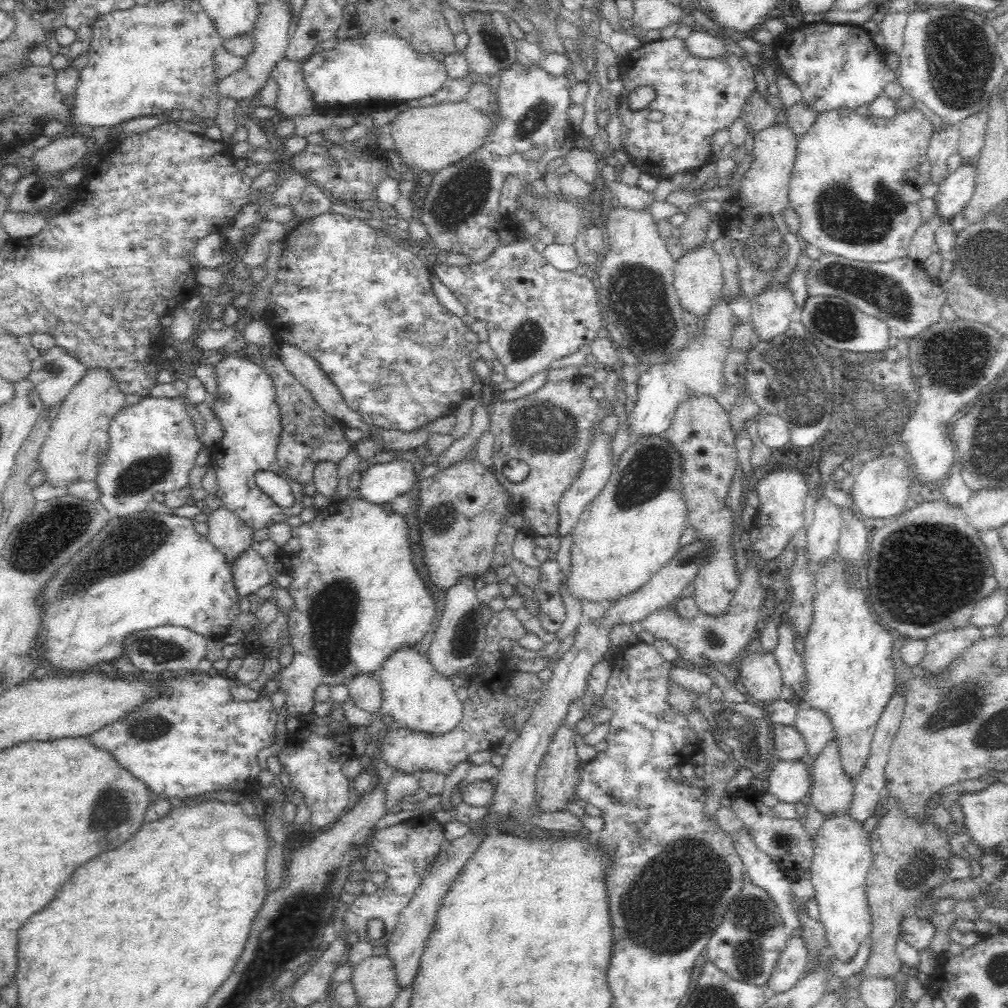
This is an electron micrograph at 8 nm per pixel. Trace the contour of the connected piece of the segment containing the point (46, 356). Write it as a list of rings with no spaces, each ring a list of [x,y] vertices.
[[[54,345],[31,361],[32,372],[28,380],[38,392],[43,410],[58,408],[76,384],[82,382],[87,368],[80,361],[65,354]]]

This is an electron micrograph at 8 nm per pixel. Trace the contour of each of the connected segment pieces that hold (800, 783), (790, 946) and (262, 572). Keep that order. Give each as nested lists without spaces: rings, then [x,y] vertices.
[[[803,760],[796,762],[773,761],[765,773],[766,789],[776,801],[796,804],[805,801],[810,791],[809,765]]]
[[[792,933],[792,940],[788,940],[784,952],[772,968],[771,978],[765,984],[774,995],[789,992],[804,976],[808,955],[799,934]]]
[[[247,549],[230,564],[230,571],[236,591],[240,596],[254,594],[264,585],[272,582],[272,574],[262,556],[252,549]]]

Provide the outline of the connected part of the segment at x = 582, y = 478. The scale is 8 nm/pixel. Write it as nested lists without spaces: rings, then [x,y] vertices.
[[[597,425],[596,442],[592,444],[592,448],[590,448],[590,452],[588,452],[584,466],[581,468],[578,476],[576,476],[576,478],[572,480],[572,484],[564,490],[564,494],[562,494],[560,503],[558,504],[559,524],[557,525],[555,534],[558,540],[562,540],[562,538],[573,534],[574,528],[578,525],[580,516],[584,513],[584,510],[590,505],[590,502],[598,498],[602,490],[604,490],[604,486],[606,486],[609,476],[614,469],[612,463],[610,463],[610,456],[610,443],[606,441],[606,437],[604,437],[599,425]]]

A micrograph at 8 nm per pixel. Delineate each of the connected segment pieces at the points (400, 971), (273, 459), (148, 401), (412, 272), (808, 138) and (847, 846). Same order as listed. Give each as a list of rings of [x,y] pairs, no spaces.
[[[471,833],[456,838],[448,850],[440,856],[440,862],[436,862],[432,866],[432,870],[428,872],[428,876],[422,880],[422,884],[420,884],[419,890],[416,890],[410,904],[400,912],[398,922],[392,931],[392,936],[386,944],[385,954],[385,957],[392,963],[394,977],[396,977],[396,983],[398,983],[399,995],[412,988],[419,972],[422,953],[426,948],[433,926],[436,924],[437,909],[440,902],[448,892],[452,881],[461,874],[461,870],[474,854],[479,840],[480,836],[473,836]]]
[[[237,354],[224,358],[217,364],[215,371],[217,391],[214,400],[206,403],[222,429],[222,438],[217,442],[212,464],[218,483],[216,494],[222,499],[223,507],[234,512],[254,530],[262,529],[274,515],[299,516],[305,509],[303,500],[306,496],[301,484],[293,482],[291,478],[288,480],[295,500],[289,508],[281,508],[255,481],[256,472],[266,470],[286,479],[276,456],[284,425],[280,405],[276,401],[274,381],[262,365]]]
[[[150,395],[148,398],[142,398],[134,406],[124,407],[114,418],[110,426],[112,452],[108,456],[108,462],[100,468],[100,476],[98,476],[98,485],[103,493],[101,504],[113,516],[130,515],[147,510],[154,494],[166,495],[189,487],[190,470],[196,466],[197,452],[204,445],[201,439],[196,437],[191,416],[184,409],[185,400],[184,396],[168,400]]]
[[[339,213],[316,215],[303,219],[294,230],[285,234],[285,244],[279,260],[279,270],[276,280],[268,292],[266,310],[262,314],[264,323],[270,326],[272,338],[283,342],[290,348],[295,348],[309,356],[326,378],[338,389],[342,400],[352,412],[357,412],[364,421],[374,426],[400,432],[420,432],[422,428],[430,426],[438,418],[453,414],[460,402],[472,395],[475,384],[474,370],[470,368],[474,354],[468,350],[468,343],[464,336],[469,331],[469,325],[461,318],[448,312],[435,297],[430,283],[432,272],[417,256],[417,248],[399,241],[395,236],[388,236],[378,228],[373,228],[356,217],[345,216]]]
[[[836,110],[818,115],[818,122],[814,128],[797,143],[797,152],[795,168],[790,182],[789,199],[792,208],[800,221],[800,230],[798,232],[803,243],[808,243],[814,248],[818,248],[825,254],[849,260],[849,262],[864,262],[866,264],[890,262],[892,260],[904,258],[907,256],[914,233],[922,224],[918,202],[922,195],[914,184],[906,179],[905,173],[909,169],[917,169],[919,165],[927,161],[927,148],[929,147],[930,136],[935,131],[932,124],[925,116],[919,112],[908,112],[908,114],[894,114],[888,120],[878,120],[877,118],[866,118],[850,110]]]
[[[847,814],[826,820],[818,832],[813,844],[813,862],[810,866],[813,894],[818,903],[818,920],[825,928],[825,935],[833,958],[840,964],[848,964],[856,958],[862,944],[868,942],[873,929],[871,910],[867,899],[867,874],[873,862],[869,834],[862,826],[857,826]]]

